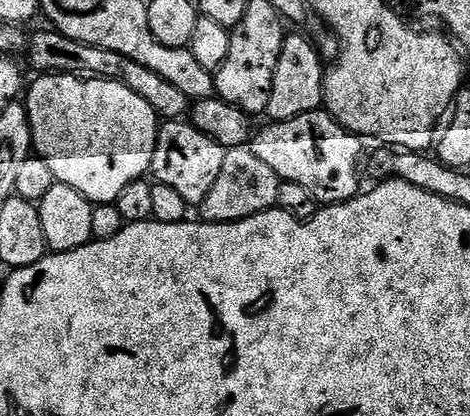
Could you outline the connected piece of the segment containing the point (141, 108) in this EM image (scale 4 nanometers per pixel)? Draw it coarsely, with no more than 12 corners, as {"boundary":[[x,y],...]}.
{"boundary":[[39,76],[33,152],[94,205],[150,173],[158,114],[118,81]]}

